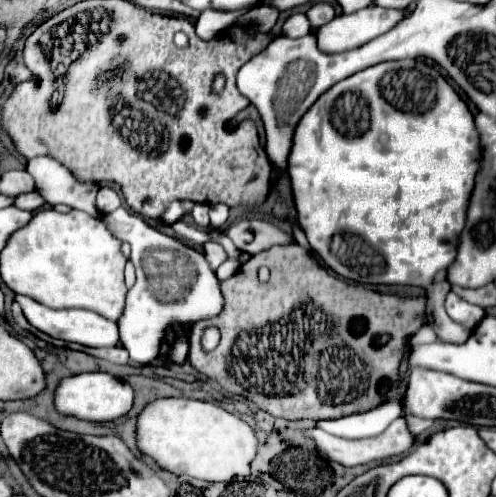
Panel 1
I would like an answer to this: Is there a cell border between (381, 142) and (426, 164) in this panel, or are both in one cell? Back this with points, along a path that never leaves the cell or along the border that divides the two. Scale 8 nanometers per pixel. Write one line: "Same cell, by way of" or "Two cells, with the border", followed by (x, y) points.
Same cell, by way of (408, 145)

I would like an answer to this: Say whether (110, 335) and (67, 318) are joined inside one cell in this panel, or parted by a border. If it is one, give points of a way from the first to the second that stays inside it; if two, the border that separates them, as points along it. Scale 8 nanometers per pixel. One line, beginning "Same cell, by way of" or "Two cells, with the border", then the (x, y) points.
Same cell, by way of (86, 333)

